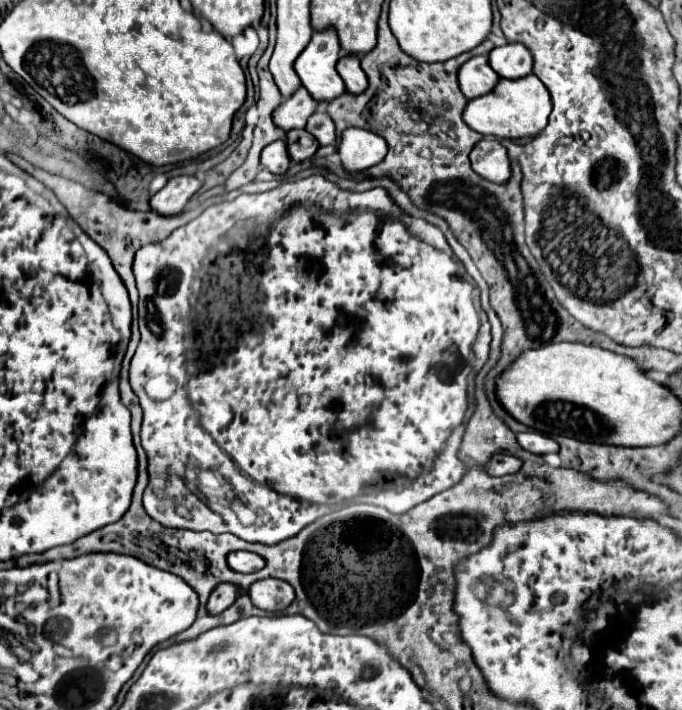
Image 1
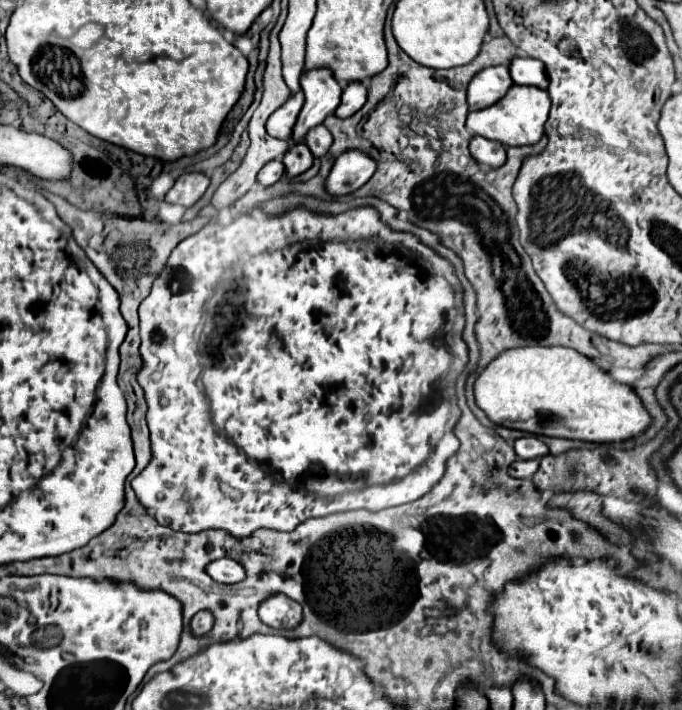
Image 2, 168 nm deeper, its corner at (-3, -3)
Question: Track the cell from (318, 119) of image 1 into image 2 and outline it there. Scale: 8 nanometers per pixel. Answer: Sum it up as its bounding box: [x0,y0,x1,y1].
[304,125,332,157]

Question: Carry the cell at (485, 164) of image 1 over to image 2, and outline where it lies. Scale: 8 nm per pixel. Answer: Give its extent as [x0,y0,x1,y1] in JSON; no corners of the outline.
[470,135,506,169]

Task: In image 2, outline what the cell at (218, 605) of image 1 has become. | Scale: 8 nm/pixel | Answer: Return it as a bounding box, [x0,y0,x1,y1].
[190,611,214,637]

